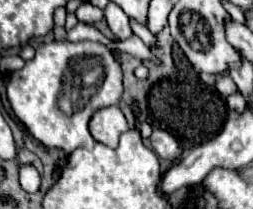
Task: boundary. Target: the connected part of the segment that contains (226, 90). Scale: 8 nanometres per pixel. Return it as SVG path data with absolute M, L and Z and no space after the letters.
M227 74L217 76L217 84L215 84L215 88L221 92L221 96L231 96L231 94L235 94L235 92L237 92L235 82L233 82Z

